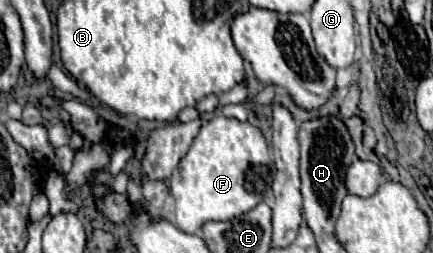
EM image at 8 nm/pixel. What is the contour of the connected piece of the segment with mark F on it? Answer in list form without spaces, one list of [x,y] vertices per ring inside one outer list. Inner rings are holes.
[[[213,117],[193,139],[187,155],[179,161],[169,191],[175,199],[175,223],[185,233],[197,233],[207,221],[231,221],[241,213],[251,211],[267,197],[273,181],[273,159],[261,131],[235,117]],[[251,147],[251,173],[249,173]]]

